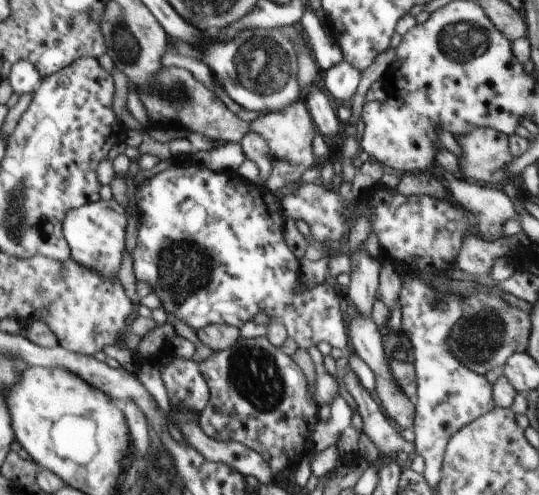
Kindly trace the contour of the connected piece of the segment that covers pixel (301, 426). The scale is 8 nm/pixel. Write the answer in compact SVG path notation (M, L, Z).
M267 335L257 336L255 338L238 338L236 343L233 343L228 349L223 349L220 351L214 351L206 360L199 363L198 367L200 368L202 377L206 380L208 387L210 389L210 399L206 404L206 407L200 412L200 427L202 431L208 437L215 439L220 442L238 442L246 447L249 447L250 450L254 450L258 455L262 456L262 459L266 463L269 463L269 469L276 475L278 472L287 472L290 469L296 468L299 461L305 455L305 448L311 446L310 434L313 432L315 425L317 424L317 414L319 411L319 406L315 404L310 395L308 395L308 383L306 382L306 375L300 369L300 366L290 357L286 355L280 349L272 345L269 341Z

